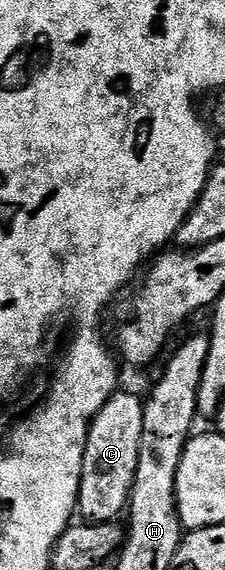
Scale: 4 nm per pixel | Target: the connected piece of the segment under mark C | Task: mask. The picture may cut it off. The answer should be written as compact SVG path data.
M112 394L89 425L77 509L87 522L112 522L126 513L139 464L139 440L143 437L145 403L133 394Z

